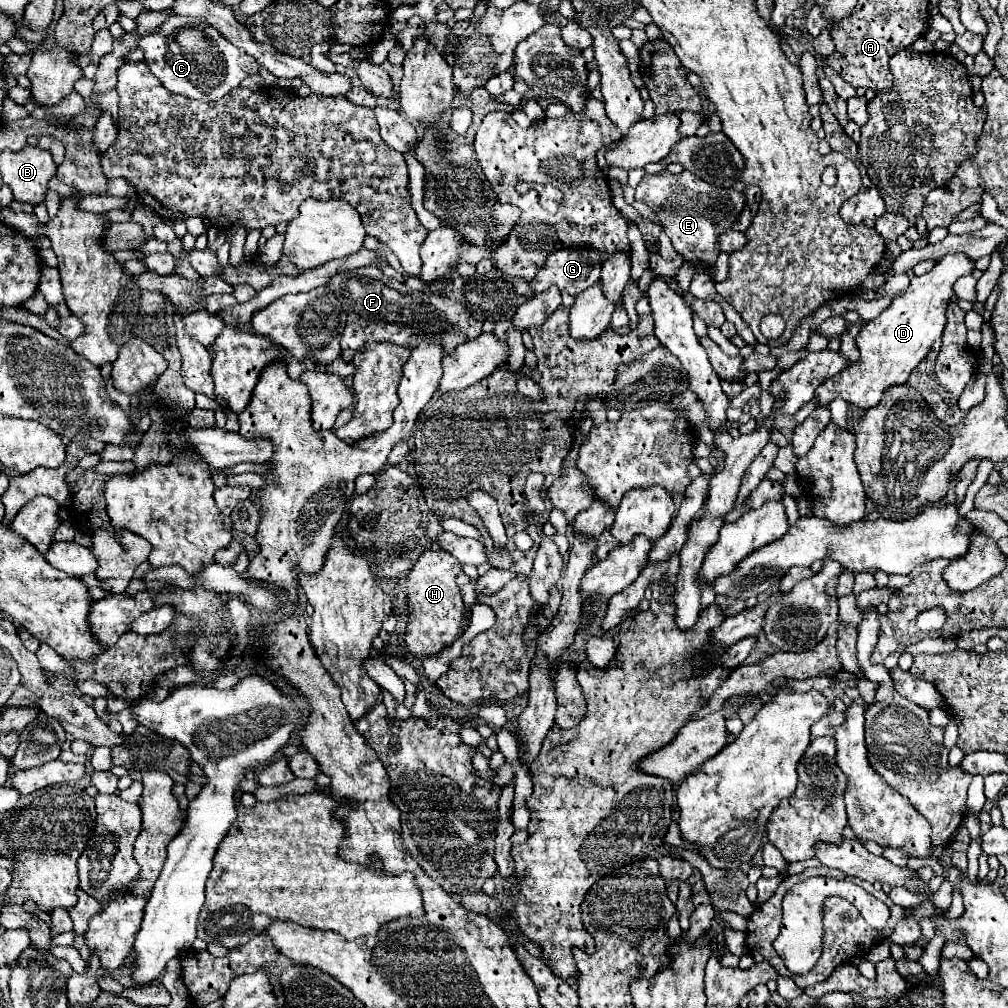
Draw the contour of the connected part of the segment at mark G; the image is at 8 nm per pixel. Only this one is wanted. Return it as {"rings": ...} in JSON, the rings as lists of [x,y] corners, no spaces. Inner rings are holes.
{"rings":[[[559,249],[559,251],[551,253],[551,257],[547,257],[543,269],[539,269],[537,277],[531,281],[531,287],[535,293],[543,293],[551,285],[557,285],[559,291],[565,291],[569,295],[577,295],[583,289],[587,289],[599,281],[601,265],[603,265],[601,255],[597,255],[591,249]]]}

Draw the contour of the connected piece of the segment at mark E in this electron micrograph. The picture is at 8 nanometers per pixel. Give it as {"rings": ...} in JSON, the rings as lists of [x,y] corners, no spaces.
{"rings":[[[691,171],[683,173],[657,173],[643,177],[635,191],[635,199],[647,203],[659,217],[665,235],[671,239],[675,251],[691,261],[715,263],[719,255],[719,235],[731,229],[731,221],[739,215],[739,209],[745,205],[745,195],[735,189],[719,189],[695,177]]]}

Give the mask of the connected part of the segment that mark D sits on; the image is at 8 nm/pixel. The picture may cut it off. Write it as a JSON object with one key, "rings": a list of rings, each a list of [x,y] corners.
{"rings":[[[957,253],[945,255],[929,273],[911,279],[911,285],[901,295],[897,295],[877,319],[861,327],[855,339],[857,349],[861,353],[859,363],[823,381],[815,389],[813,401],[821,407],[829,407],[833,399],[841,397],[859,409],[871,409],[881,401],[883,393],[889,387],[903,385],[945,329],[945,309],[953,295],[953,283],[963,275],[971,275],[973,269],[975,261],[971,261],[963,253]]]}

